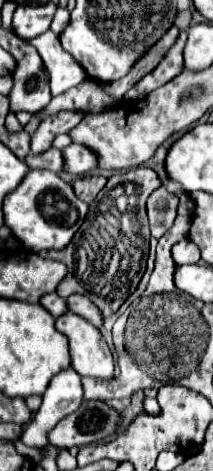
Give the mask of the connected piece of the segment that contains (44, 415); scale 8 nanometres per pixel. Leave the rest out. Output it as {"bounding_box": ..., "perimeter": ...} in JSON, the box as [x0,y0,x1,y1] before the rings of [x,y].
{"bounding_box":[19,367,83,449],"perimeter":[[[71,367],[65,371],[59,371],[51,379],[35,419],[27,425],[19,441],[29,447],[41,449],[47,443],[49,429],[53,429],[63,417],[77,411],[81,401],[83,401],[81,377]]]}

